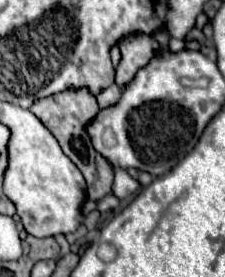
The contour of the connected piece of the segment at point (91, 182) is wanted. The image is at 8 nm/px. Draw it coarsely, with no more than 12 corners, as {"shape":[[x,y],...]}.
{"shape":[[88,88],[40,98],[32,114],[86,178],[86,194],[112,194],[114,170],[92,148]]}

